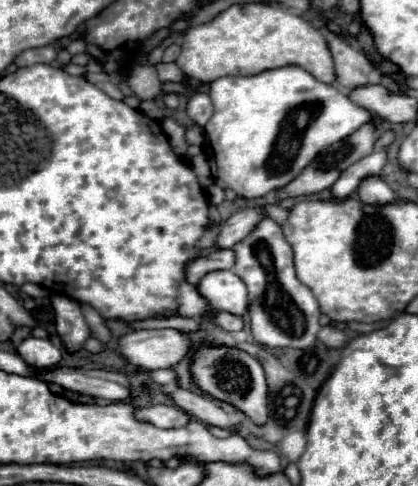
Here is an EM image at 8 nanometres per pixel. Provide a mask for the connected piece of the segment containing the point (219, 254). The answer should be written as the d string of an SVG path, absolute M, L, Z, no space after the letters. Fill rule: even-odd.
M219 248L219 250L211 250L199 256L195 262L187 266L185 272L191 284L199 284L205 274L215 272L215 270L231 270L233 266L235 266L235 252L229 248Z

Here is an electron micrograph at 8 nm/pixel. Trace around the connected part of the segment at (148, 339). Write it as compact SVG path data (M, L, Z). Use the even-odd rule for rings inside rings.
M171 328L133 330L121 338L121 356L143 370L173 368L189 354L189 350L189 336Z

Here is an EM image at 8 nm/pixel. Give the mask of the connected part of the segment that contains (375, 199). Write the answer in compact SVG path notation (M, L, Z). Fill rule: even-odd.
M377 176L363 180L363 184L359 184L357 196L359 196L359 200L363 200L365 204L371 204L371 206L385 206L385 204L399 202L399 196Z

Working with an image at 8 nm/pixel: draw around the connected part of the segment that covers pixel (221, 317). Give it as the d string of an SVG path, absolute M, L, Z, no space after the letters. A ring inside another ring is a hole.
M213 312L213 322L223 328L223 330L241 330L243 328L243 318L241 316L233 316L227 312Z

